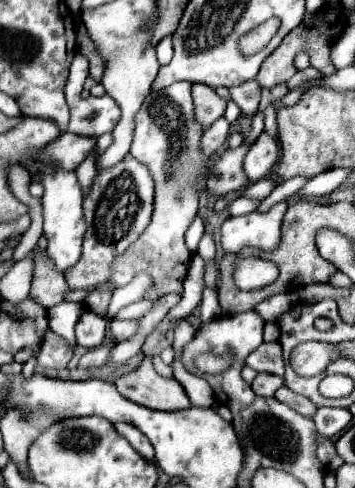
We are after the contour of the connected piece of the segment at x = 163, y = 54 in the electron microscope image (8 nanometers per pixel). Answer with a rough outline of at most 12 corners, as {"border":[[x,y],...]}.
{"border":[[170,36],[162,38],[156,46],[158,62],[168,64],[172,58]]}

